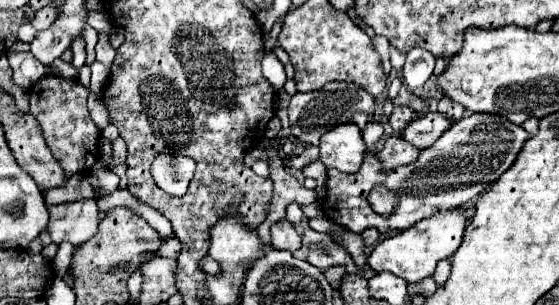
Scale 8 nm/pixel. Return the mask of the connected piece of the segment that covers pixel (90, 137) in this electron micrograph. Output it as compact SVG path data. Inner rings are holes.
M47 74L41 80L37 80L35 86L29 90L29 114L37 118L43 130L43 138L57 158L57 162L63 166L65 178L69 180L73 174L81 172L87 174L91 164L99 158L97 144L99 144L99 128L91 120L87 112L87 96L89 92L79 80L67 80L63 76ZM95 148L95 158L93 158Z

